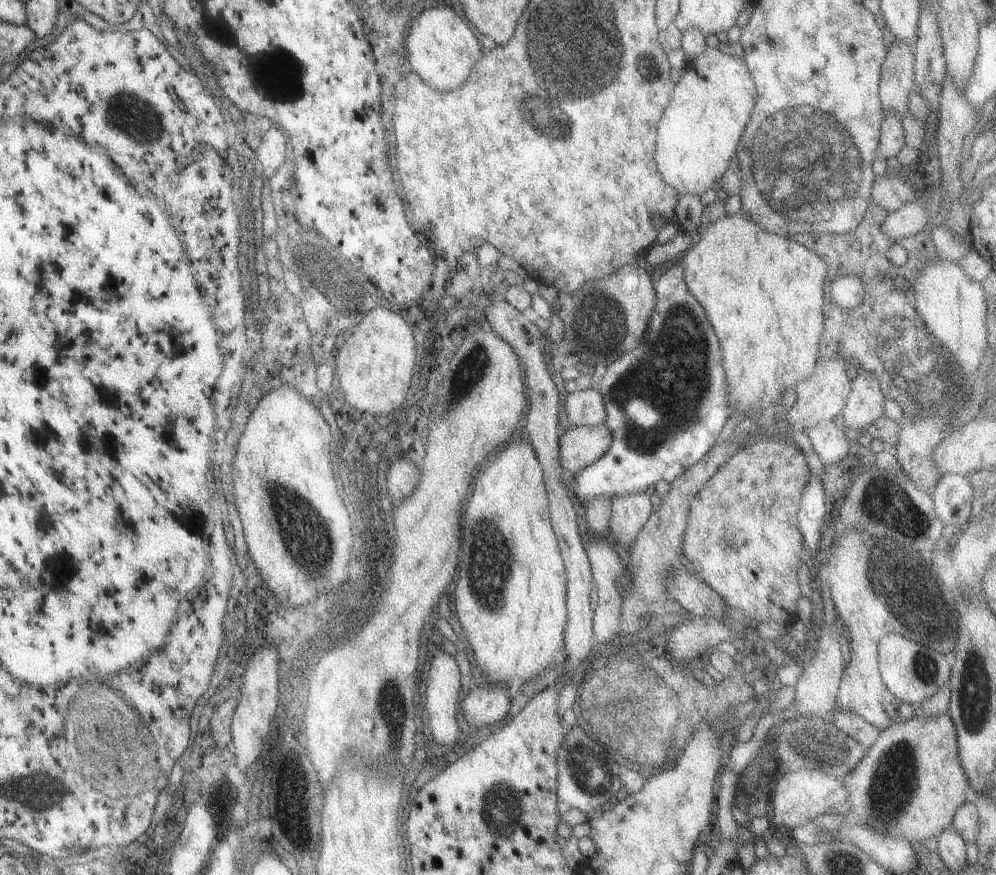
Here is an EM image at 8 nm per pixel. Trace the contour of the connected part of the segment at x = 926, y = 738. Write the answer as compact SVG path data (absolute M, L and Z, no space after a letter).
M935 710L933 711L934 714L926 717L913 714L909 719L901 722L901 724L893 724L891 730L883 730L883 732L879 734L877 742L869 748L867 758L863 756L863 758L859 760L859 764L857 764L849 774L843 776L843 788L845 788L847 794L849 794L849 796L847 796L847 802L849 802L849 806L851 806L851 816L853 816L855 820L861 820L863 824L871 826L871 812L873 812L873 830L875 830L877 834L887 834L887 836L901 838L918 849L922 848L922 845L924 845L927 839L936 838L937 834L940 834L941 830L951 823L955 810L957 810L964 801L968 800L970 793L969 782L967 782L967 778L965 778L965 774L963 774L963 770L961 770L959 758L957 758L957 734L955 734L955 726L953 726L953 722L951 722L951 716L949 716L948 712L938 714Z

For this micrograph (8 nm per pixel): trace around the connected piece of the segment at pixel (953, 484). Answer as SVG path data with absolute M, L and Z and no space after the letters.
M947 474L930 490L932 508L941 523L961 526L969 518L971 500L977 495L965 475Z

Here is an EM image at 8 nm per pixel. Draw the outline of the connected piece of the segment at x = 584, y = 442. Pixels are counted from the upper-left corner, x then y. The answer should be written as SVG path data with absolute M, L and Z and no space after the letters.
M601 422L595 426L563 425L557 439L558 461L563 472L574 475L596 461L610 443L610 432Z

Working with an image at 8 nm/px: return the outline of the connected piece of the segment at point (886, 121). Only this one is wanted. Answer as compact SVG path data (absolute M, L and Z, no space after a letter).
M887 112L881 122L881 132L879 134L879 142L877 142L877 150L874 152L874 159L882 158L888 160L899 153L903 148L903 120L897 114Z

